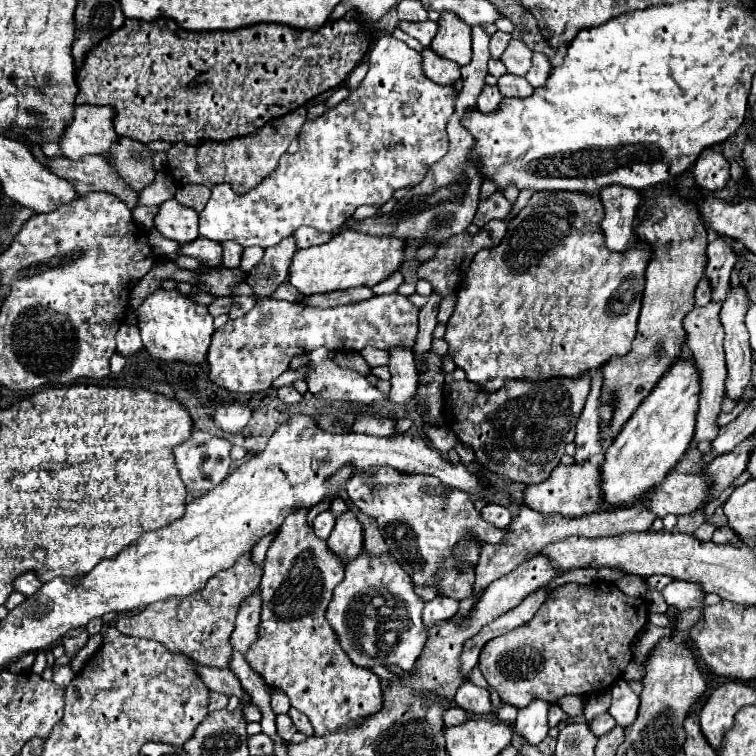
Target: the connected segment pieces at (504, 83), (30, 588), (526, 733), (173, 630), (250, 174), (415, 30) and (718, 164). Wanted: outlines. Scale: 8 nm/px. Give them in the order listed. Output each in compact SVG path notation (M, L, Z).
M513 73L501 75L497 87L503 97L527 97L533 93L533 87L529 85L529 81L525 77L519 77Z
M26 573L21 575L21 577L17 577L13 581L13 585L15 585L15 591L23 593L25 597L29 597L31 593L35 593L35 589L39 589L41 583L37 581L37 577L33 577L33 573Z
M535 699L527 707L519 709L515 727L531 745L537 745L547 737L547 731L549 731L547 709L549 709L549 703L541 699Z
M251 551L241 555L239 561L235 561L229 569L219 571L215 577L211 577L203 589L203 593L195 593L191 597L179 599L167 599L163 603L149 605L147 609L135 613L135 615L123 615L115 621L115 627L131 637L143 637L163 643L167 649L175 653L185 653L193 657L199 665L215 667L215 669L229 669L229 661L233 655L233 649L229 645L229 637L233 633L235 617L241 607L241 603L251 597L261 581L261 565L251 561Z
M307 105L293 109L291 113L267 121L261 129L231 137L227 141L205 141L203 145L187 145L187 143L173 143L167 151L169 157L169 173L177 185L187 183L201 183L205 187L213 187L217 183L231 183L237 191L247 191L255 183L259 183L271 169L275 169L279 157L287 151L289 143L299 135L303 121L307 119Z
M399 21L397 25L401 31L405 31L407 35L415 37L421 45L429 45L431 39L437 33L437 23L435 21L423 21L423 23L409 23L409 21Z
M705 149L693 165L693 177L701 189L719 191L729 181L729 163L719 151Z

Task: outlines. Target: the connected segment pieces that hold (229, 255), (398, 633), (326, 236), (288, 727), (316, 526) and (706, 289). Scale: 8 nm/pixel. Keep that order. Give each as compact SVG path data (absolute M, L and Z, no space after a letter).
M223 241L221 247L223 247L223 267L235 269L239 265L239 257L241 257L243 247L237 245L235 241Z
M391 555L355 557L345 565L345 579L333 591L327 607L327 621L335 631L341 649L359 667L397 665L405 673L415 665L427 641L427 629L421 621L425 601L415 595L411 577Z
M301 227L299 231L295 231L295 241L297 247L313 247L319 243L327 243L335 237L335 231L329 233L321 233L319 229L311 229L311 227Z
M277 715L277 735L285 741L291 741L291 737L297 733L293 721L289 715Z
M327 509L327 511L321 511L321 513L315 517L315 521L313 521L313 531L315 531L317 537L327 539L329 533L331 533L331 529L333 529L333 525L335 525L335 515L331 513L331 509Z
M703 277L695 291L695 305L707 305L709 301L711 301L711 283L707 281L707 277Z

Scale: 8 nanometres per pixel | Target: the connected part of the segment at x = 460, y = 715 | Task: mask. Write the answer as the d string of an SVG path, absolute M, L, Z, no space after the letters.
M447 709L443 713L443 721L445 721L445 725L459 725L459 723L463 723L467 719L465 719L463 709Z

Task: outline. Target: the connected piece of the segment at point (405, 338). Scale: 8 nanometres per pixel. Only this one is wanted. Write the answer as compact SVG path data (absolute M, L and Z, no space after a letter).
M391 293L391 295L375 295L363 303L351 303L331 309L315 309L303 303L289 303L289 301L275 301L269 297L263 297L257 301L257 305L245 313L239 319L229 319L223 327L215 329L211 337L211 345L207 351L207 377L209 381L217 383L219 387L225 387L229 391L237 393L261 393L271 387L271 383L289 367L289 361L295 355L309 353L317 347L327 347L331 351L339 349L355 349L361 351L363 347L371 345L377 349L413 349L415 339L419 333L419 309L403 295Z

